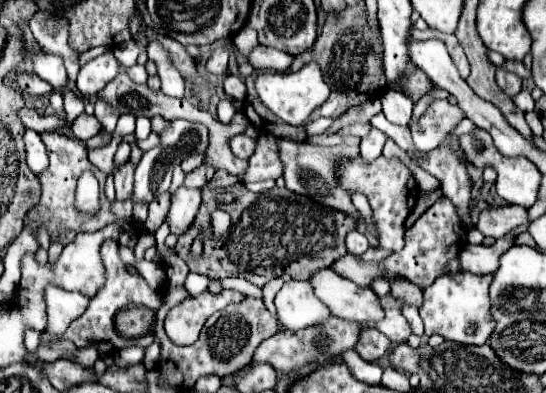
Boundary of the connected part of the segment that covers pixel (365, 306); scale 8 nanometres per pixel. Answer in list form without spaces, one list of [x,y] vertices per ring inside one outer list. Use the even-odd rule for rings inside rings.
[[[320,269],[314,273],[310,283],[314,285],[318,299],[330,305],[336,317],[356,323],[384,319],[380,299],[370,287],[360,287],[344,277],[338,277],[332,269]]]

